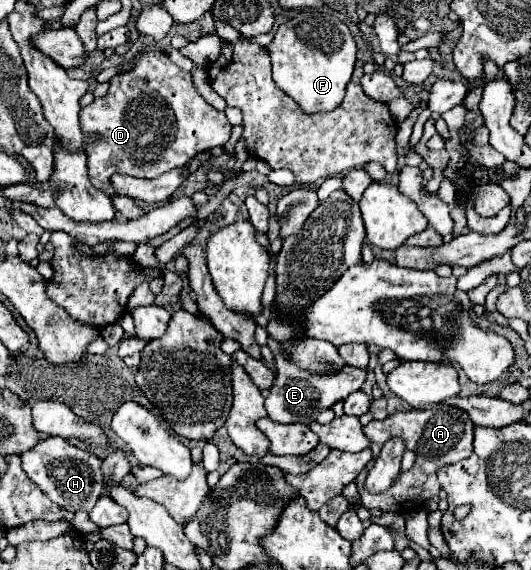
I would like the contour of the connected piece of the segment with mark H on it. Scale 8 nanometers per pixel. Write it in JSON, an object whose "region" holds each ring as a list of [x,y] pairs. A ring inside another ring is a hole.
{"region":[[[50,436],[38,442],[32,450],[24,452],[22,468],[26,476],[42,488],[42,492],[56,502],[58,506],[72,510],[72,512],[90,512],[92,506],[98,502],[104,490],[104,476],[102,476],[102,460],[88,450],[72,446],[68,440],[60,436]]]}

